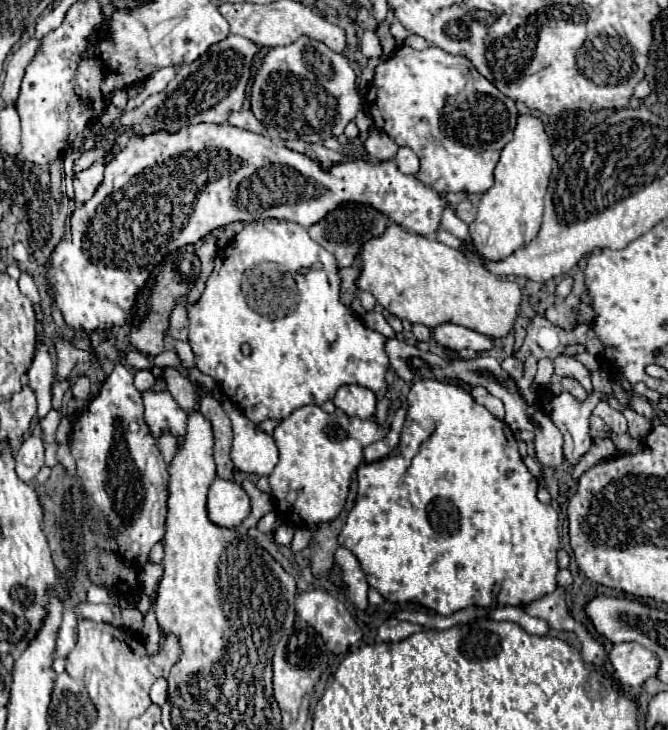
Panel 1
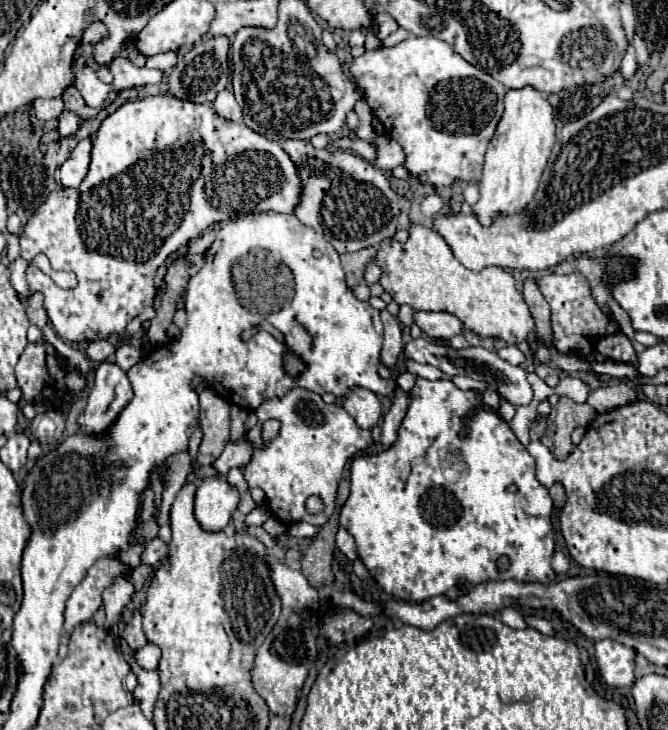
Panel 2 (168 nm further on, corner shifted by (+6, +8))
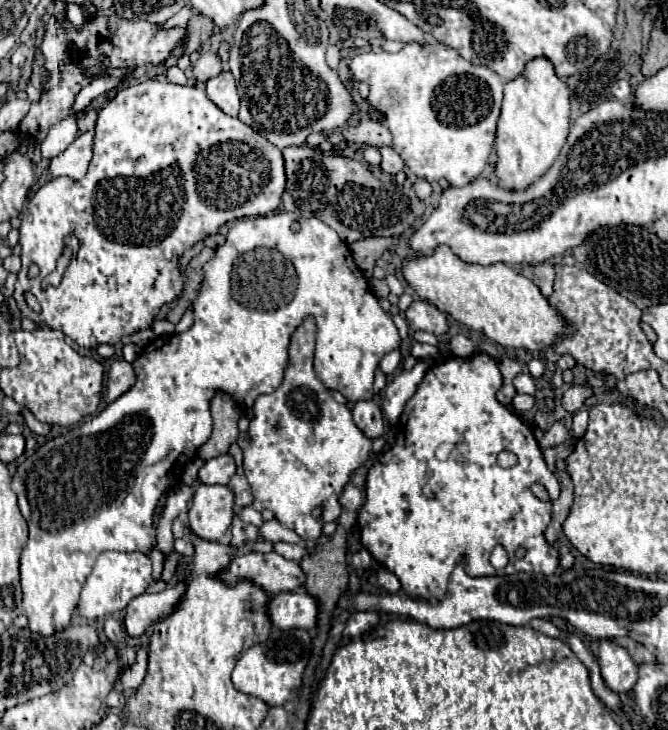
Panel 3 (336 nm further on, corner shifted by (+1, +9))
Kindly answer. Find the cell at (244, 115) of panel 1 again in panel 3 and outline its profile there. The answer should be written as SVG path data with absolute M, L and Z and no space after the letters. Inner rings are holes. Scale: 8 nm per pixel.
M223 70L219 76L207 80L207 96L225 114L237 116L237 112L239 112L239 94L237 94L237 86L235 86L235 80L233 80L229 70Z

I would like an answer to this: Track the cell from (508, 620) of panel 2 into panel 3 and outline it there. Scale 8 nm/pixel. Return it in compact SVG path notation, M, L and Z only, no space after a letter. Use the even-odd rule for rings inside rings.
M535 618L535 620L531 622L531 626L533 626L535 630L539 630L539 632L543 632L545 636L551 636L551 638L559 638L559 636L561 636L559 628L557 628L551 620L539 620L539 618Z

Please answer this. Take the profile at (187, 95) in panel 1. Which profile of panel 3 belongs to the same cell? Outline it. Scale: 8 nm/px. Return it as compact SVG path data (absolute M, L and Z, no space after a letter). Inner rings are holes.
M201 54L201 58L193 64L193 76L195 80L209 80L221 72L221 58L217 54Z

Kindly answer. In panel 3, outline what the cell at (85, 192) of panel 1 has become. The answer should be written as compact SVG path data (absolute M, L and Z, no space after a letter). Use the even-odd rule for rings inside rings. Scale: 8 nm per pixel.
M93 130L79 134L67 146L65 152L51 158L49 172L53 176L69 176L79 180L87 172L87 166L91 162L91 150L93 150Z

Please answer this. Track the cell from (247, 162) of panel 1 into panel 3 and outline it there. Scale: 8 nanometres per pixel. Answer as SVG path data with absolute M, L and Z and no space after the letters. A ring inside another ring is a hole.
M151 78L147 82L141 84L133 84L127 86L123 90L117 92L115 98L111 98L99 112L97 118L97 128L95 128L95 146L93 146L93 160L89 164L89 170L85 174L83 180L73 180L67 176L59 176L49 180L45 186L41 186L35 196L29 200L29 204L23 210L21 216L21 228L19 228L19 244L21 244L21 270L17 274L17 282L15 282L15 302L21 310L23 316L31 318L37 324L45 324L53 330L61 330L65 336L69 336L73 342L77 342L79 346L85 348L97 348L99 344L115 344L121 340L121 336L125 334L135 334L139 330L147 330L151 328L155 316L159 314L163 304L173 302L175 298L181 296L183 290L183 280L185 276L179 270L179 258L183 256L185 250L193 248L199 240L203 240L209 234L217 234L217 230L231 220L243 218L243 216L265 216L273 210L277 210L281 206L281 192L285 190L285 166L283 166L283 154L279 148L275 148L273 144L269 144L261 134L257 134L253 128L249 128L247 124L243 124L239 118L231 118L227 114L223 114L223 110L219 110L203 90L199 90L197 86L179 86L179 84L171 84L167 80L157 80ZM67 236L75 236L79 240L79 250L77 256L73 256L73 260L69 262L63 280L57 288L51 290L43 290L41 288L41 280L55 270L59 256L63 254L63 238ZM35 262L41 268L41 274L37 278L27 278L27 268L29 264ZM23 292L31 292L39 298L41 302L41 314L35 314L25 300L21 298Z

